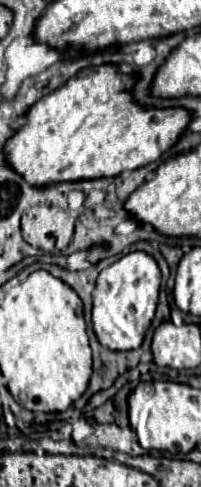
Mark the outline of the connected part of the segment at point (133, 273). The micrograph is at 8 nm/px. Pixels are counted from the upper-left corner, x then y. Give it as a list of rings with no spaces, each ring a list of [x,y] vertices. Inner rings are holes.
[[[131,251],[105,267],[93,291],[93,331],[97,341],[113,351],[137,349],[151,325],[161,285],[161,269],[145,251]]]

